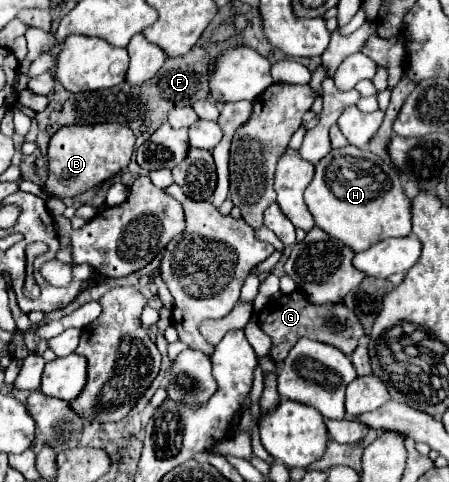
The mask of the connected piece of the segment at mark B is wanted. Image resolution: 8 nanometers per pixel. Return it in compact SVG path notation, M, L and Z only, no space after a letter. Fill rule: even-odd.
M116 122L62 126L48 144L48 180L44 186L46 198L70 198L100 186L128 166L134 142L134 132Z

